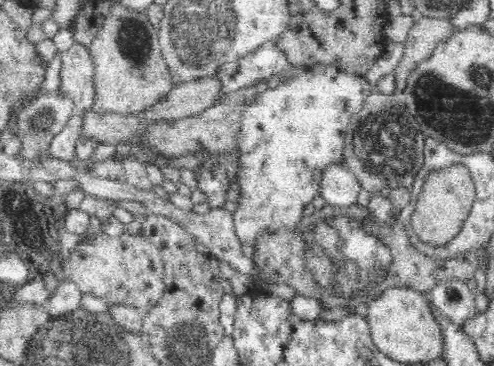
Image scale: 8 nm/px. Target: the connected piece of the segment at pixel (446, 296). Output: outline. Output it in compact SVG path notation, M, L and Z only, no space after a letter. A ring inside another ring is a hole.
M459 279L440 281L435 287L430 287L429 297L432 306L457 325L461 325L476 313L473 290L470 290L466 282Z

